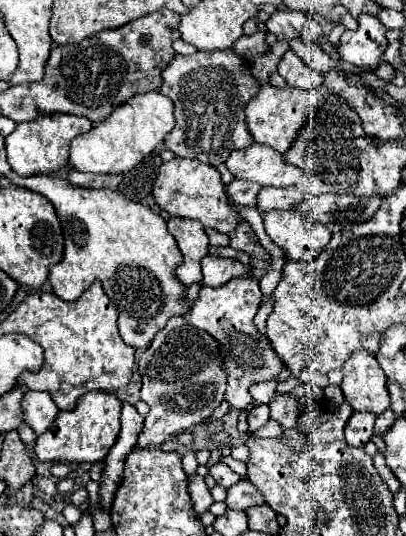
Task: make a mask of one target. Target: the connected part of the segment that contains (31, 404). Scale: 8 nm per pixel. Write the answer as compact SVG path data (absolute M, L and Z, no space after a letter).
M26 390L22 410L24 410L24 422L30 424L36 434L46 432L48 426L52 426L52 422L58 416L58 406L46 392Z

